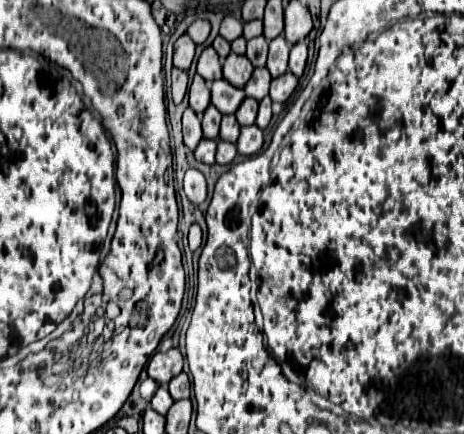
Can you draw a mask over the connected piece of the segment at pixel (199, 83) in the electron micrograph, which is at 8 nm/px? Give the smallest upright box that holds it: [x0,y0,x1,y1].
[188,75,210,117]

